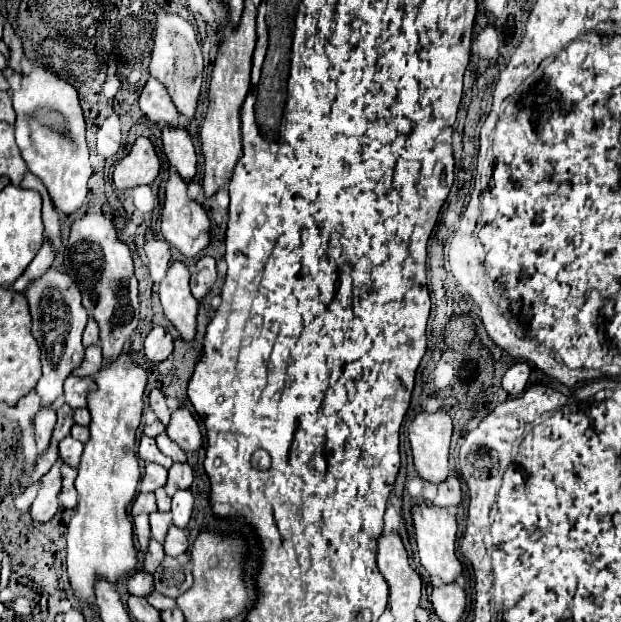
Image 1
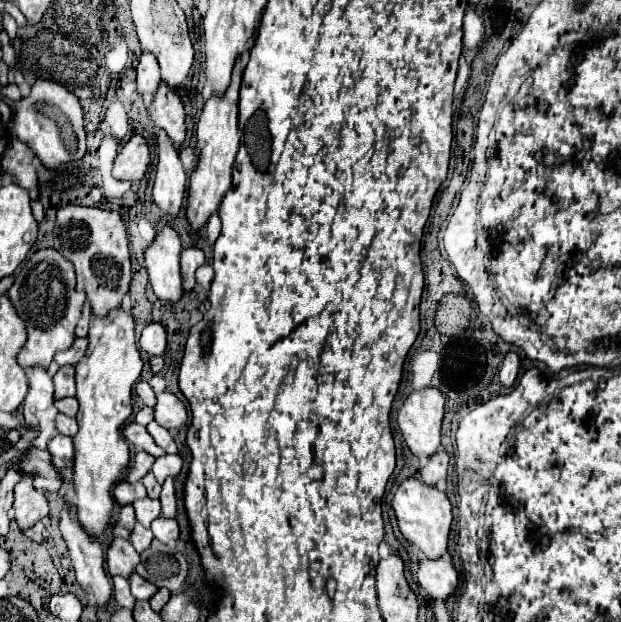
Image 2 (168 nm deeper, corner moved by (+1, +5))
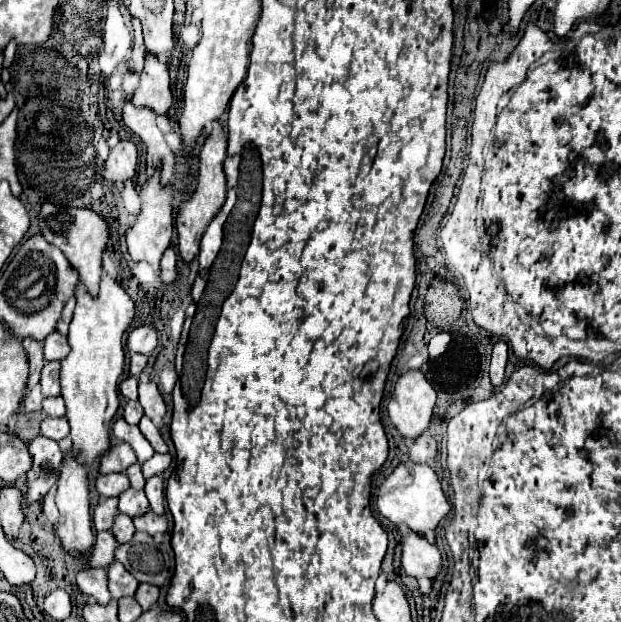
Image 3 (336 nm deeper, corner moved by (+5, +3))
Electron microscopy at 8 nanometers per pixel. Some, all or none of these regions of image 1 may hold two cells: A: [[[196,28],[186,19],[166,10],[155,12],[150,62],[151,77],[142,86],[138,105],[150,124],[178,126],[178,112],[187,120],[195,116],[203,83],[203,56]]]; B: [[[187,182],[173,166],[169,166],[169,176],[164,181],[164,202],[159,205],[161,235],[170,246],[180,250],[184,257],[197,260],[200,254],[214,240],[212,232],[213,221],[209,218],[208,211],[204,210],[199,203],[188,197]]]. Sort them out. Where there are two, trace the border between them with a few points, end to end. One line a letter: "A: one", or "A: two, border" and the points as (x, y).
A: two, border (151, 77), (153, 76), (161, 82), (178, 111)
B: one

